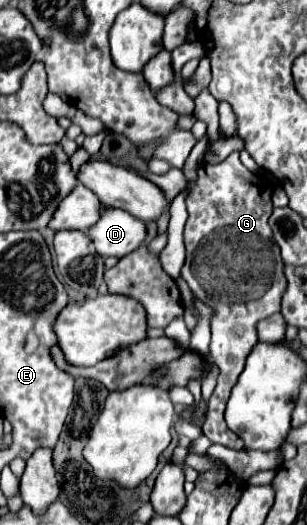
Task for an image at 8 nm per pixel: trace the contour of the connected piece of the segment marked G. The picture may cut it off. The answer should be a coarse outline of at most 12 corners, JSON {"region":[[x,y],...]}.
{"region":[[239,151],[187,195],[181,277],[215,309],[219,367],[203,435],[237,451],[223,411],[257,321],[281,309],[267,181]]}

